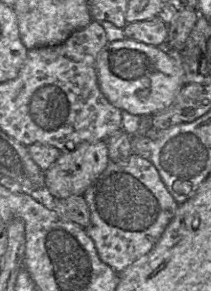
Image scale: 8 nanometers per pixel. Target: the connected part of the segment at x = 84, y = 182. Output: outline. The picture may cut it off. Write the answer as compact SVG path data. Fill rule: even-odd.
M107 140L84 142L74 150L62 153L55 164L45 173L45 185L56 199L83 195L109 163Z

